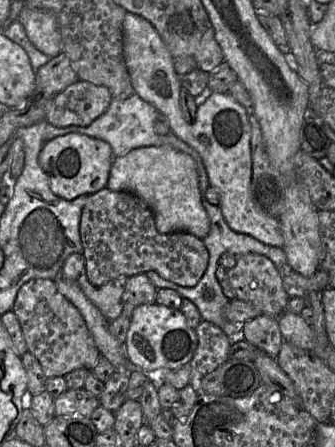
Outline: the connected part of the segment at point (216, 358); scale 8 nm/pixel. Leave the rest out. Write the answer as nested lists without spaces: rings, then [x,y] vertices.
[[[202,320],[194,330],[197,348],[189,364],[192,369],[192,385],[198,393],[202,376],[229,360],[230,340],[222,329],[208,321]]]

